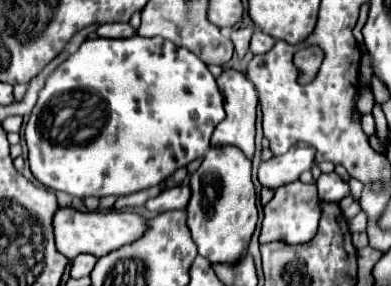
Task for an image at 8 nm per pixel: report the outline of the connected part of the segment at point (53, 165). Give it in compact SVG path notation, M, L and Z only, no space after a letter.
M132 35L128 39L102 39L102 37L92 37L86 39L80 49L68 57L68 61L64 61L46 81L44 89L40 91L38 103L32 109L32 115L26 123L26 145L28 145L28 163L30 163L30 171L32 175L46 187L52 191L62 191L74 197L122 197L122 195L130 195L154 185L160 185L162 181L166 181L176 169L186 167L190 161L202 157L208 147L210 147L210 137L214 127L224 119L224 101L220 101L220 91L218 85L212 77L212 73L208 71L206 63L200 61L192 51L184 49L184 47L176 47L172 45L172 41L164 41L162 37L154 37L154 39L146 39L140 35Z

